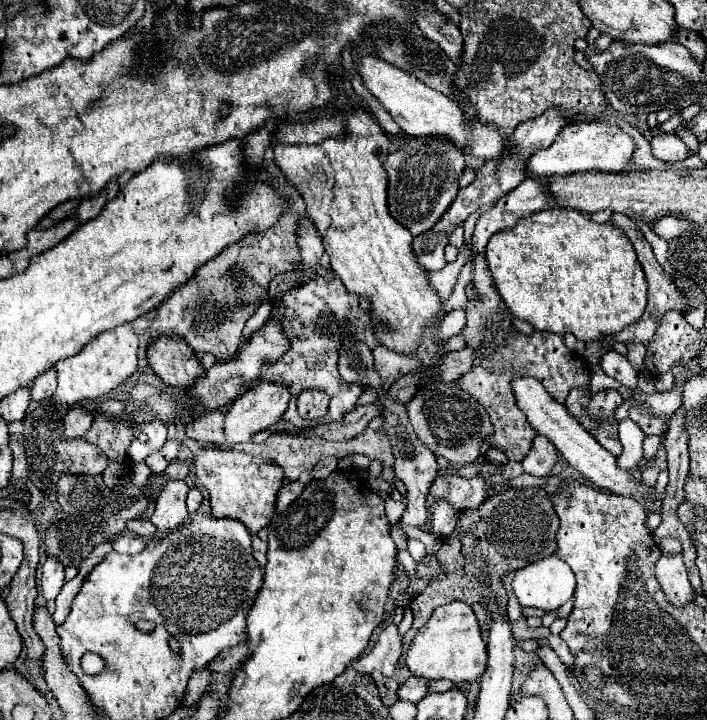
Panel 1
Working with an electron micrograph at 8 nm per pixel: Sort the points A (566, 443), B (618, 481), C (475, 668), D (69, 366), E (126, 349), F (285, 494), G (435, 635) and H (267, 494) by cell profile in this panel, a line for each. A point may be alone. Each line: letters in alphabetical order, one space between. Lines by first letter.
A B
C G
D E
F
H

